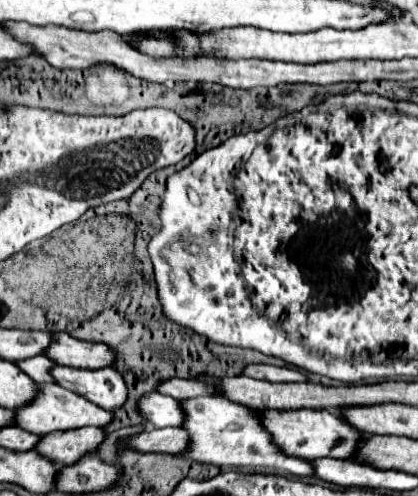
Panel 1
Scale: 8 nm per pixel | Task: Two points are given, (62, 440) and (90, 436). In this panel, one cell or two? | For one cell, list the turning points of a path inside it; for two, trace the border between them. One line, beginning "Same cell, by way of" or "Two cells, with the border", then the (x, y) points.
Same cell, by way of (76, 440)

